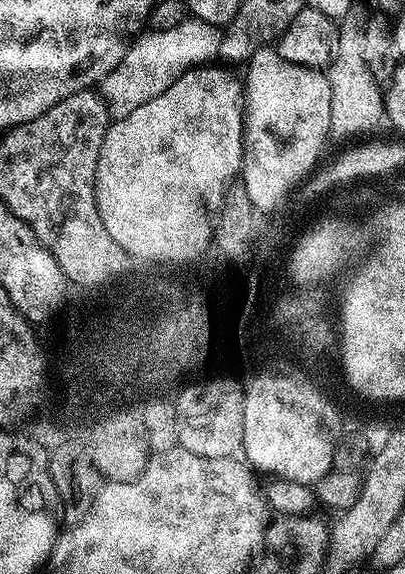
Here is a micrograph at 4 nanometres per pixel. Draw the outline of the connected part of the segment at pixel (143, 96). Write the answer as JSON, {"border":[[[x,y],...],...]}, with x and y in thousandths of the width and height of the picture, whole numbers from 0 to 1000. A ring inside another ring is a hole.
{"border":[[[459,33],[442,40],[442,47],[422,47],[412,54],[380,51],[351,56],[311,84],[291,113],[244,143],[244,167],[272,206],[323,200],[323,193],[353,186],[353,179],[373,179],[383,166],[402,166],[422,145],[440,141],[469,120],[514,115],[523,108],[516,105],[536,99],[543,73],[538,45],[484,33]]]}

